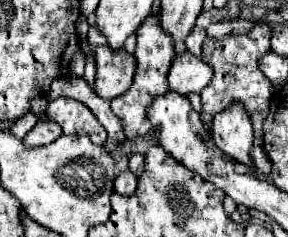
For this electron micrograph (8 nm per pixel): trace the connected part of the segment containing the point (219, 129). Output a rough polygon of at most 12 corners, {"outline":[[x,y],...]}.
{"outline":[[242,105],[214,117],[212,139],[222,153],[256,169],[252,123]]}

